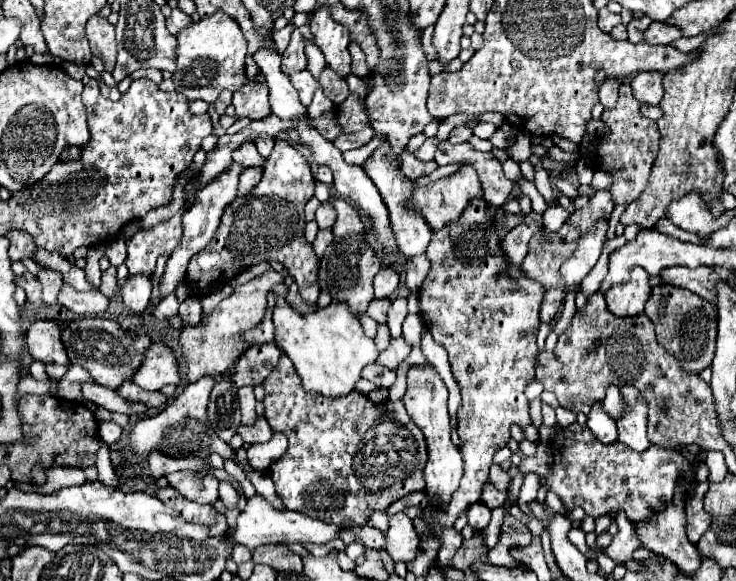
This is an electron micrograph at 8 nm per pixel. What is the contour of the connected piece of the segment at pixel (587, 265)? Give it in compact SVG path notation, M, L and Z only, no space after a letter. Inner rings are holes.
M602 221L598 223L598 227L594 227L594 231L588 231L588 235L580 237L580 243L574 255L566 259L564 265L560 267L560 273L566 281L566 293L580 291L582 279L590 273L590 269L596 265L602 253L602 247L606 243L606 229L608 229L608 223Z

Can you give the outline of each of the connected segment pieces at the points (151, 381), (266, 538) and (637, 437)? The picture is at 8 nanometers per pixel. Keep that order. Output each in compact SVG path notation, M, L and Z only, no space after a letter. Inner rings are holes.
M152 343L142 359L142 365L130 377L142 389L158 391L162 385L178 383L178 367L172 351L164 343Z
M254 495L248 499L246 507L238 517L238 527L232 535L232 545L242 543L248 549L256 549L258 545L268 543L310 543L310 545L326 545L330 541L340 539L340 531L344 527L334 523L324 523L320 519L312 519L308 515L300 515L296 511L276 511L262 495Z
M622 387L620 389L626 403L630 405L628 413L620 417L618 423L618 441L634 451L646 451L650 447L650 441L646 437L646 417L648 407L646 401L640 397L638 389L634 387Z

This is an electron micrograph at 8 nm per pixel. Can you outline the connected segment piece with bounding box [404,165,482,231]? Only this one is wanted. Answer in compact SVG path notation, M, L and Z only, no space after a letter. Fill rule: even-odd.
M464 165L452 175L446 175L446 177L430 183L426 187L414 189L408 203L404 203L404 205L412 211L418 211L426 219L430 229L438 231L438 229L450 225L450 223L458 221L462 217L462 213L466 211L466 207L472 203L472 199L482 199L482 187L480 187L480 181L478 181L474 167Z

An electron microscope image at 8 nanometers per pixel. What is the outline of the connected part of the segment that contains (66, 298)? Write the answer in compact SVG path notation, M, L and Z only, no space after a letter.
M62 285L60 293L58 293L58 303L64 305L68 311L72 311L74 315L82 317L82 315L102 315L108 309L108 297L102 295L100 291L76 291L70 285Z

